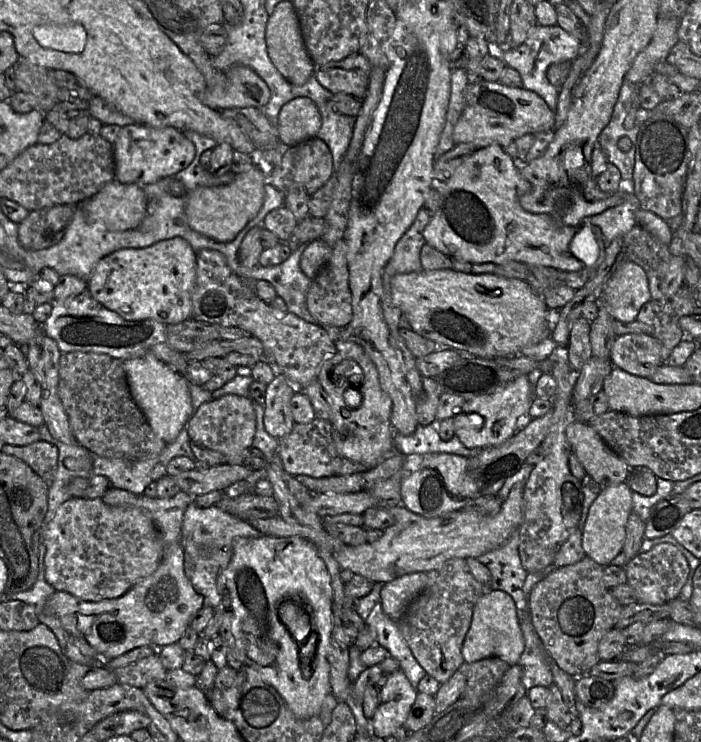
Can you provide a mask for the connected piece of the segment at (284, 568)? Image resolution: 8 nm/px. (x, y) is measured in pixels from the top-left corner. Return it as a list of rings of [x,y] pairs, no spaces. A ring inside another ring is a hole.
[[[260,535],[256,538],[239,537],[233,544],[233,555],[225,570],[226,590],[234,615],[233,635],[236,656],[244,666],[258,671],[262,679],[273,686],[293,714],[301,719],[319,716],[325,697],[331,693],[330,664],[333,590],[330,575],[317,547],[299,537],[276,537]],[[298,599],[299,605],[308,613],[308,625],[295,631],[281,620],[279,608],[282,601]]]

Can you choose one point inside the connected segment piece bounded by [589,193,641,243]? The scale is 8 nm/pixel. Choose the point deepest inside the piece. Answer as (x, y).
(617, 221)

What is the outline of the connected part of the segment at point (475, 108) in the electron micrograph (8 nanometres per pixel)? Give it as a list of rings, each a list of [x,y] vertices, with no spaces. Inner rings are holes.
[[[473,78],[464,96],[465,106],[453,130],[455,145],[469,143],[477,149],[492,144],[504,147],[525,134],[555,130],[555,111],[538,94],[523,87],[508,87],[499,81]]]

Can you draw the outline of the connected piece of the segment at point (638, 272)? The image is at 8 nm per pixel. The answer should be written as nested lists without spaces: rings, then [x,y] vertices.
[[[623,259],[607,280],[601,299],[616,321],[635,321],[641,307],[651,300],[646,272],[638,264]]]

